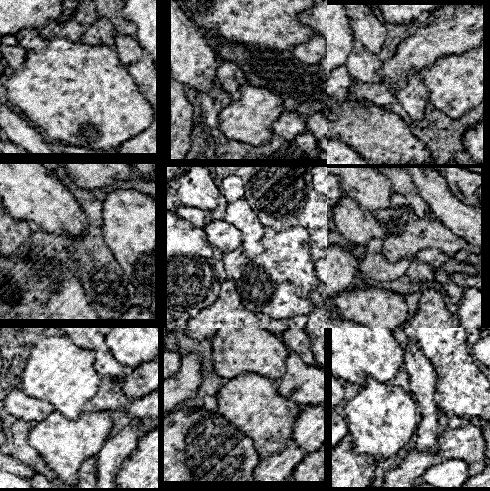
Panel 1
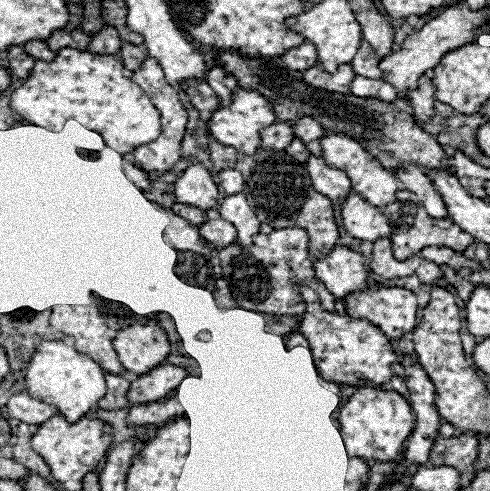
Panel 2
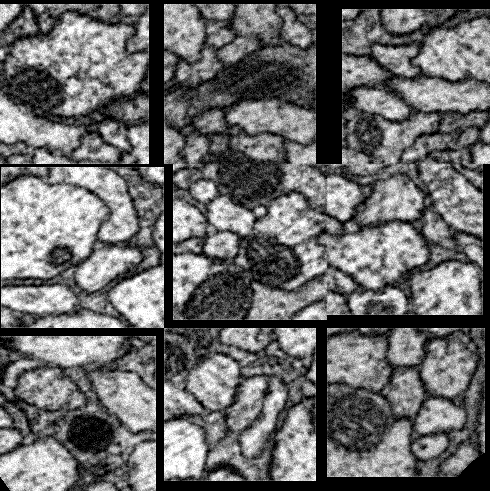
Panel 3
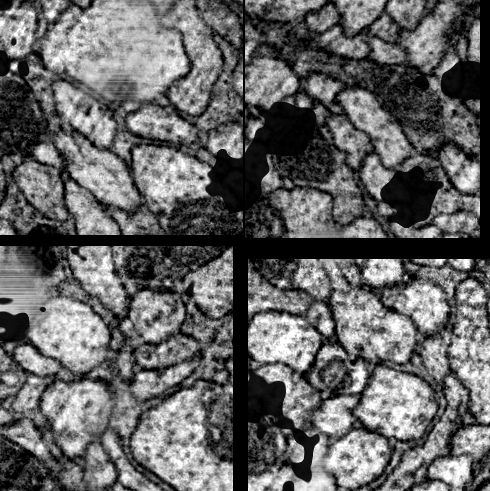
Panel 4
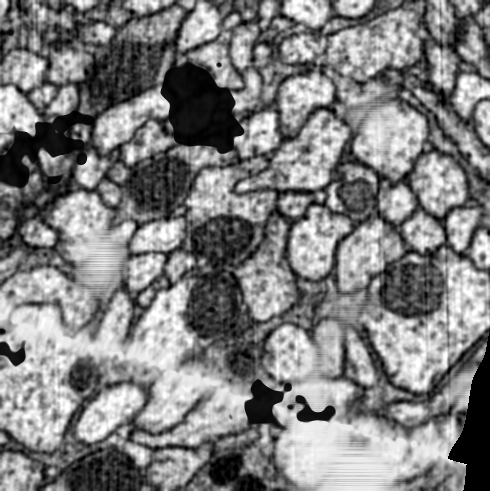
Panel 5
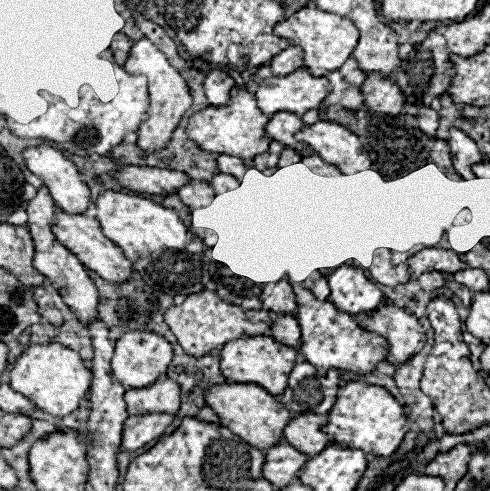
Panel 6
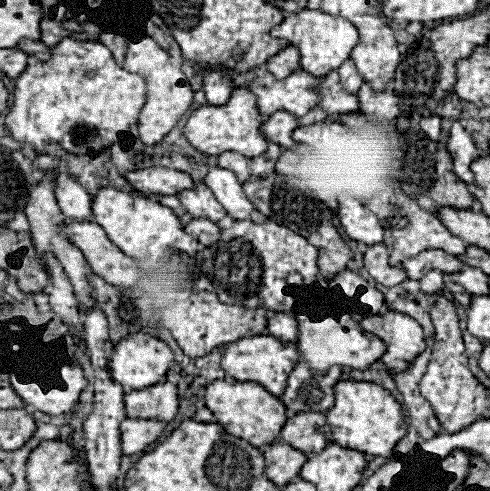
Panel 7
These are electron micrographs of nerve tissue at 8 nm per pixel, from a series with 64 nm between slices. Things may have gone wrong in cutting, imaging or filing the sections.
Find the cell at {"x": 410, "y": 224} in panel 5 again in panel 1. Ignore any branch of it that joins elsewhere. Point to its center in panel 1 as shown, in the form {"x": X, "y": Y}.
{"x": 273, "y": 473}

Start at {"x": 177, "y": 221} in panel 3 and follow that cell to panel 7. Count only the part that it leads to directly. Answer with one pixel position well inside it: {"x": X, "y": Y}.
{"x": 200, "y": 202}

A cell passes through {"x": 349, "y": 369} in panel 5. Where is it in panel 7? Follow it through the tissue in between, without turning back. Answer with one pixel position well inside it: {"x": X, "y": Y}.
{"x": 137, "y": 435}

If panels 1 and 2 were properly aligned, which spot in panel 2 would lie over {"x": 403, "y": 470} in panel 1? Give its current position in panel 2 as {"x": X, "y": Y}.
{"x": 398, "y": 475}

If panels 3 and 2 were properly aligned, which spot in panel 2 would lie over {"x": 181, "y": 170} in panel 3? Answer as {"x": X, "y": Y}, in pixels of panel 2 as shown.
{"x": 227, "y": 147}

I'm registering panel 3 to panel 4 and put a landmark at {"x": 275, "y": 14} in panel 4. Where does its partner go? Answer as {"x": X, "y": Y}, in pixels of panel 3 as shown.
{"x": 119, "y": 97}

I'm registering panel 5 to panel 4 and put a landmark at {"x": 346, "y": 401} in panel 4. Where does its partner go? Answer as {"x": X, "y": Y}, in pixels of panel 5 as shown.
{"x": 383, "y": 187}

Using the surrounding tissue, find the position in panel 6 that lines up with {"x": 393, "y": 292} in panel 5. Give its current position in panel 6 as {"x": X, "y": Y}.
{"x": 219, "y": 447}

